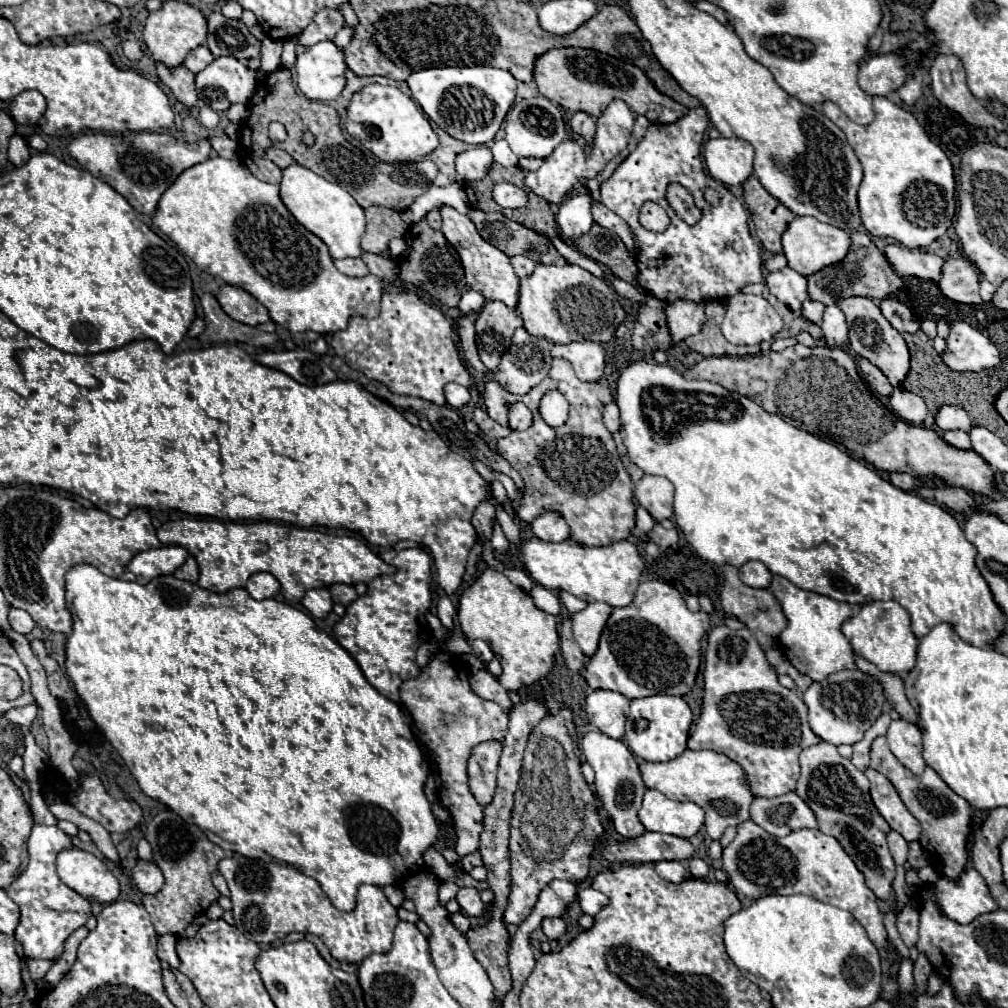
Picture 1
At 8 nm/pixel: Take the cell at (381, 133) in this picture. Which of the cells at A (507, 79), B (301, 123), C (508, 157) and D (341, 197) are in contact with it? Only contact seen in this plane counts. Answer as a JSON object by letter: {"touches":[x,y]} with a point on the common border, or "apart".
{"A":{"touches":[420,107]},"B":{"touches":[398,161]},"C":"apart","D":"apart"}

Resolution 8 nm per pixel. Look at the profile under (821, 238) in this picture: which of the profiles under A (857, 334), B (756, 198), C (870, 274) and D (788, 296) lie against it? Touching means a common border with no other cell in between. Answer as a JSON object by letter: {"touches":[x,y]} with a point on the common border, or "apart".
{"A":"apart","B":{"touches":[783,234]},"C":{"touches":[835,262]},"D":{"touches":[796,271]}}

